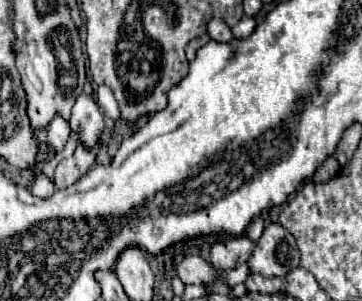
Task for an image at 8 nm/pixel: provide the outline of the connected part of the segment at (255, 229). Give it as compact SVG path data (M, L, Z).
M257 217L254 219L246 230L246 235L253 241L257 242L264 230L264 219Z

